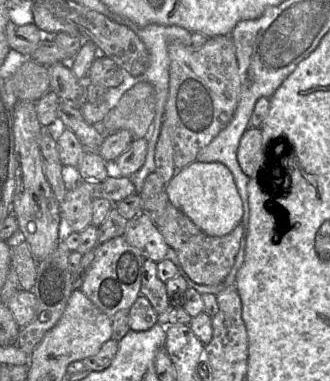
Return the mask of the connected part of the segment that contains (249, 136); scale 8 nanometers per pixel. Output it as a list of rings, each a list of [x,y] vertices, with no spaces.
[[[249,127],[243,133],[238,150],[237,160],[242,171],[250,178],[255,177],[263,163],[263,137],[260,128]]]

